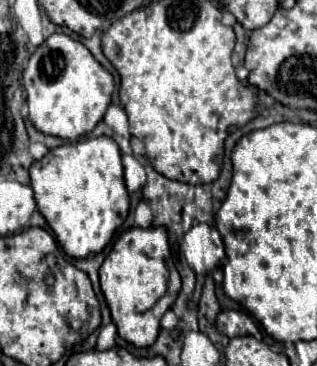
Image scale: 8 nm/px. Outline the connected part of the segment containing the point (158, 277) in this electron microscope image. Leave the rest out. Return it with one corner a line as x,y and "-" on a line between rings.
164,227
124,231
100,267
100,287
118,335
134,347
150,347
160,333
160,319
180,293
180,275
172,263

